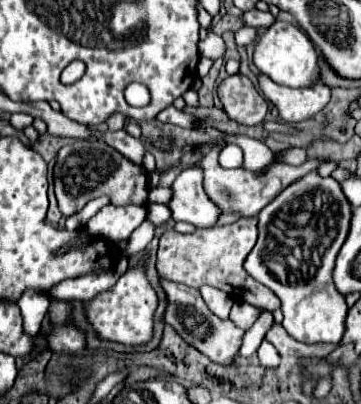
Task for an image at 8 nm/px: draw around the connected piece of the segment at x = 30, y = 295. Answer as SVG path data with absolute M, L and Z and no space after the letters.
M28 291L18 301L18 307L20 307L22 317L24 317L24 331L30 335L36 335L40 325L42 325L44 315L46 315L48 301L44 301L44 297L38 295L36 291Z

